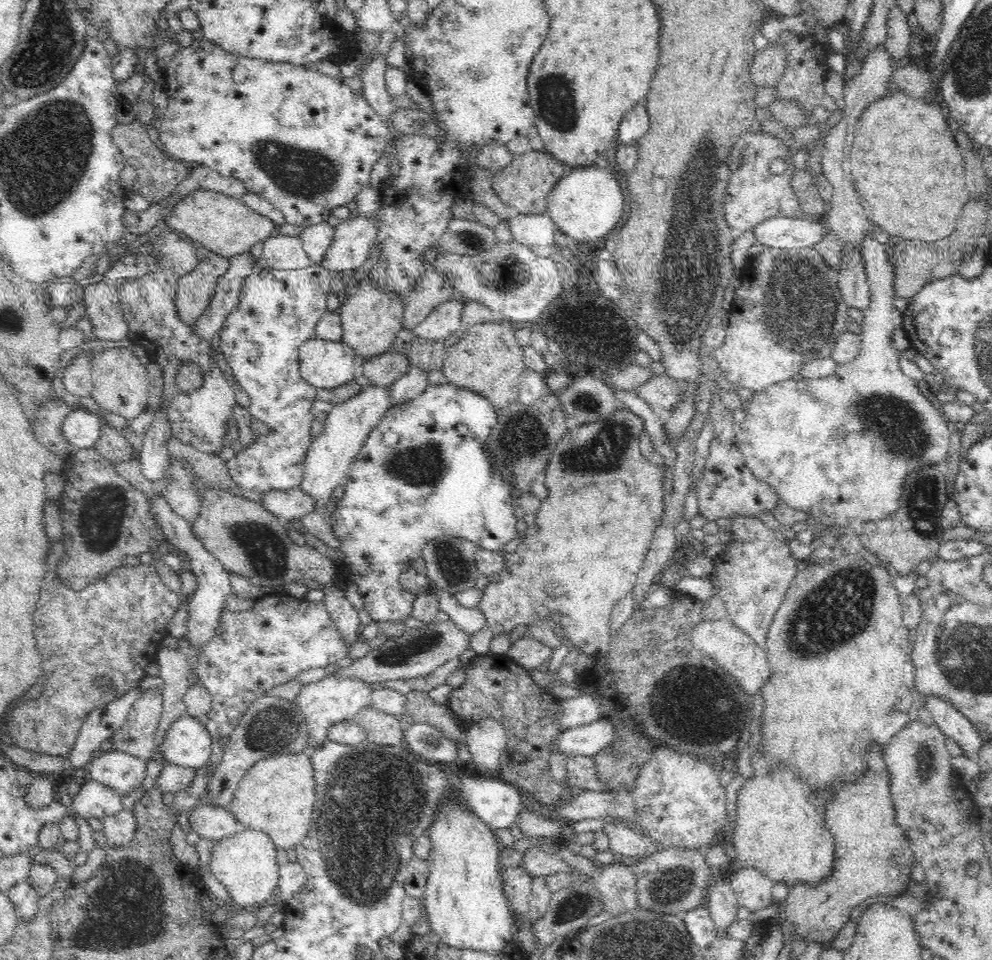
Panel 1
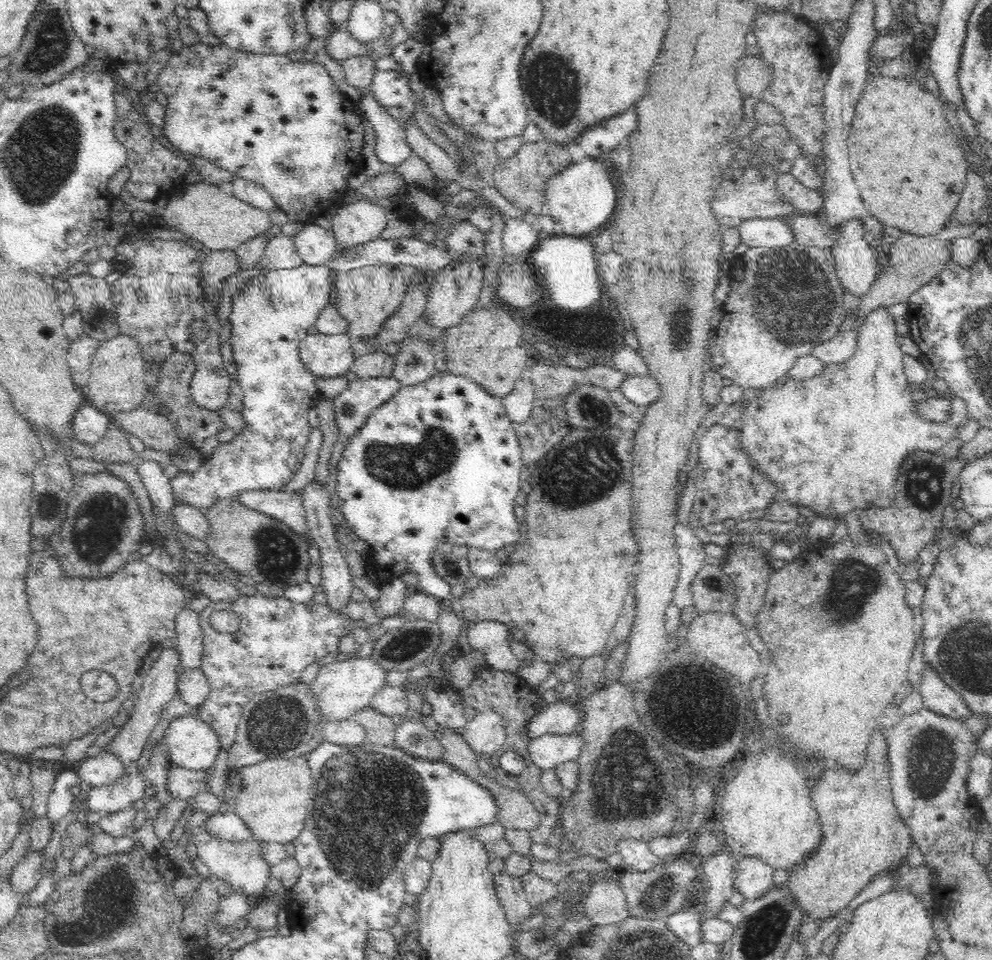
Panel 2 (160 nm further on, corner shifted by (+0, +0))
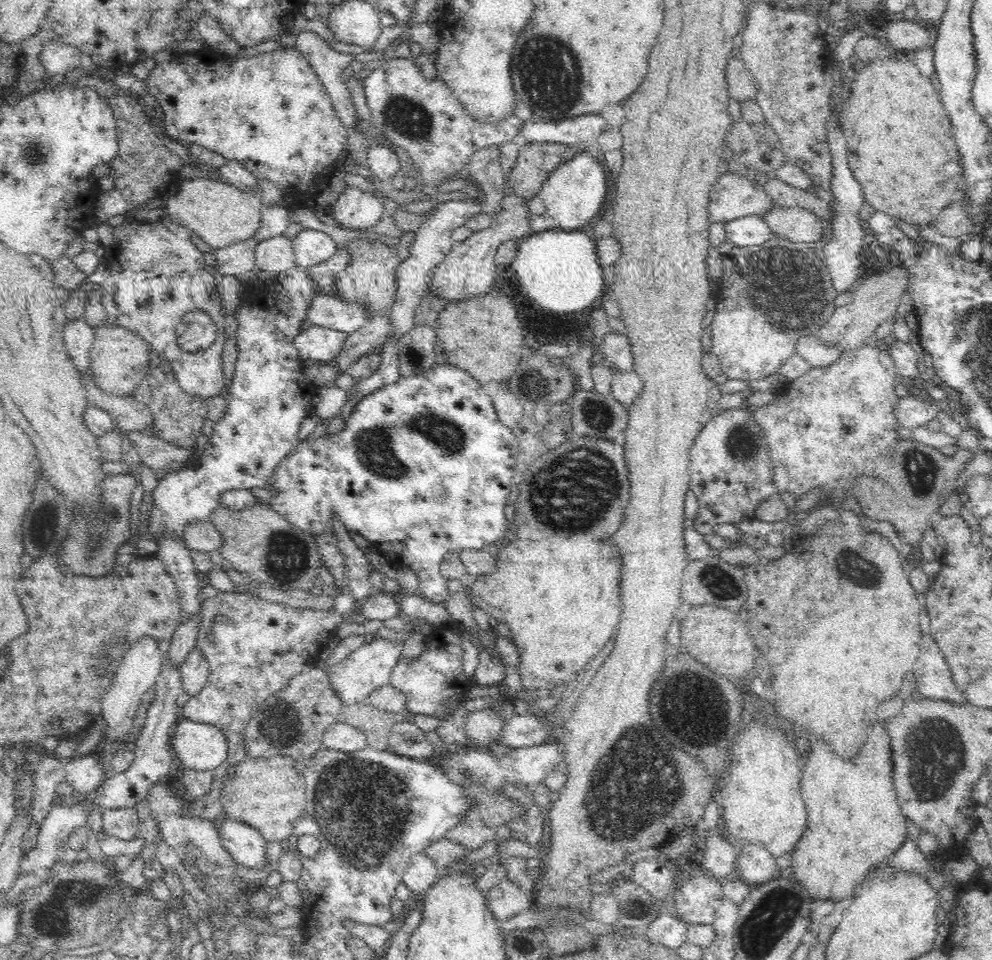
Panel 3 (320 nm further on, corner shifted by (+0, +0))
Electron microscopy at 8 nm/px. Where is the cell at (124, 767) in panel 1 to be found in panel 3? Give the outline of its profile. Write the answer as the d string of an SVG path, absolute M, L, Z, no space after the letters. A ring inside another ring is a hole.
M87 754L66 760L64 768L66 781L73 786L75 794L79 796L90 794L106 780L103 766Z

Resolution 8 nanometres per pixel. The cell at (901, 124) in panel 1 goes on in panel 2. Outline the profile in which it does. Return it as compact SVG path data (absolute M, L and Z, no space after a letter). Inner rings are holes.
M870 72L868 80L864 85L864 92L860 95L859 101L855 106L855 113L847 142L851 173L854 181L856 181L856 186L860 189L860 196L868 214L874 216L883 225L894 226L902 232L920 236L939 233L948 224L949 218L956 208L957 202L966 186L967 173L969 172L966 168L970 166L970 162L964 156L964 147L956 148L957 144L954 144L954 142L957 142L957 138L954 136L954 140L952 140L950 136L954 136L953 130L950 130L950 123L948 123L946 116L944 116L944 110L942 110L940 102L936 100L936 96L932 95L920 81L906 77L878 76Z

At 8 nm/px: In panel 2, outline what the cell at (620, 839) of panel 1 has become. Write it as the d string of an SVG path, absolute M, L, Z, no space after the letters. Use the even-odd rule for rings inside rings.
M629 839L619 843L618 853L622 856L622 867L625 870L649 872L658 865L666 864L666 859L660 860L649 848L649 843Z

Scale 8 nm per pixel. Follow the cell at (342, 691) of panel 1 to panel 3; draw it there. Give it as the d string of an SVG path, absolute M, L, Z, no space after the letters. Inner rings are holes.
M378 636L367 639L364 646L352 651L338 664L328 666L328 677L332 681L334 691L340 695L343 705L366 702L368 695L381 686L390 682L393 668L402 657L403 642L398 640L384 640Z

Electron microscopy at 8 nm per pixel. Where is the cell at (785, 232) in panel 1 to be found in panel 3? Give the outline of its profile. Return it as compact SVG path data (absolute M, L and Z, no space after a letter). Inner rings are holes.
M760 215L736 218L723 225L727 241L735 244L735 247L759 245L774 235L769 224L766 224Z

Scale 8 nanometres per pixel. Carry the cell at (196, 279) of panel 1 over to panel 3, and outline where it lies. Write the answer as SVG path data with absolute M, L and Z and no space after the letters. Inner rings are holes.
M248 237L230 246L214 249L216 266L213 270L235 277L250 272L255 265L255 250L258 243L254 237Z

